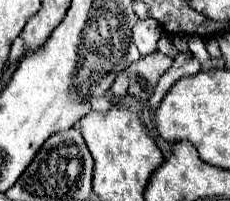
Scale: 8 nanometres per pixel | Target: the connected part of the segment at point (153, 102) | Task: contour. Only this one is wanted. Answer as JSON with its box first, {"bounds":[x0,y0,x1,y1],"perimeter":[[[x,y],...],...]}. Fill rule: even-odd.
{"bounds":[149,53,201,109],"perimeter":[[[179,53],[177,59],[175,59],[175,63],[171,65],[171,69],[167,69],[167,71],[161,75],[161,79],[159,79],[153,95],[149,97],[149,107],[157,109],[159,103],[161,103],[161,99],[165,97],[165,93],[169,91],[169,87],[171,87],[175,81],[179,81],[179,79],[185,77],[185,75],[195,75],[195,73],[199,73],[199,71],[201,71],[201,65],[199,65],[199,61],[197,61],[193,55]]]}

